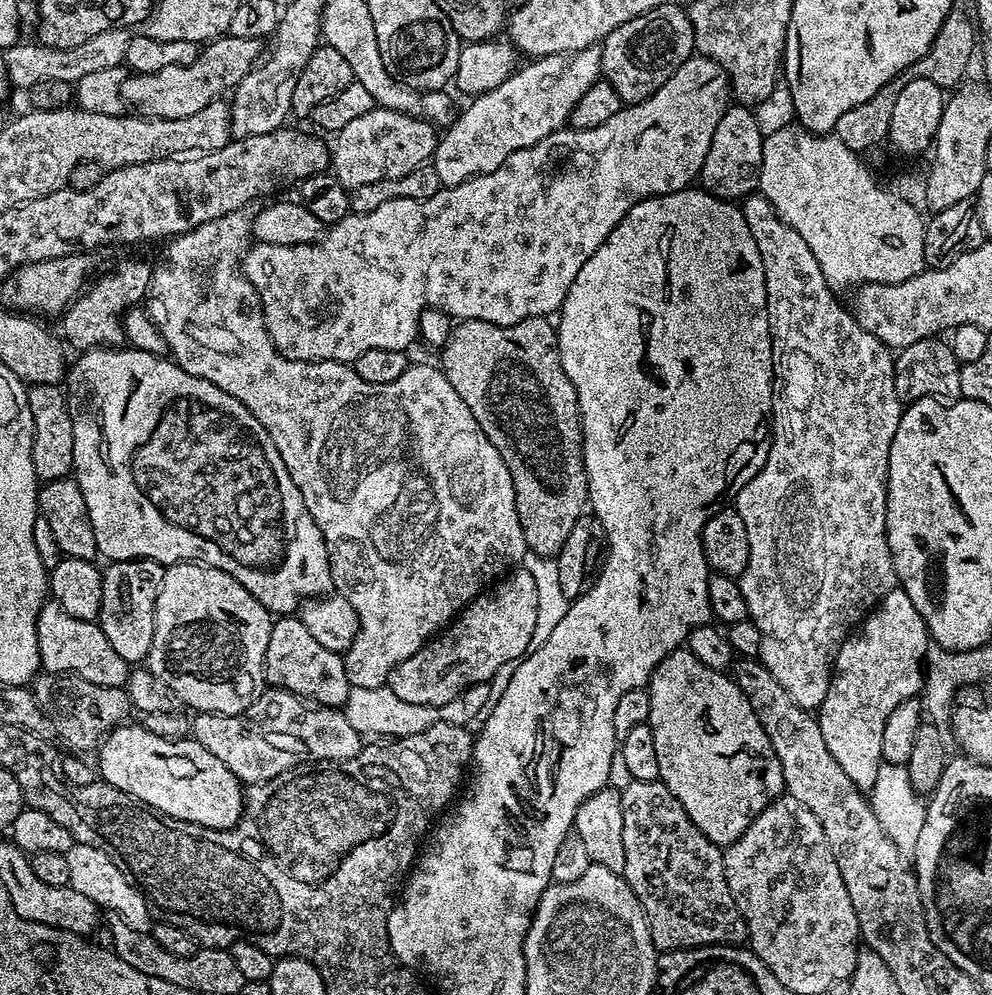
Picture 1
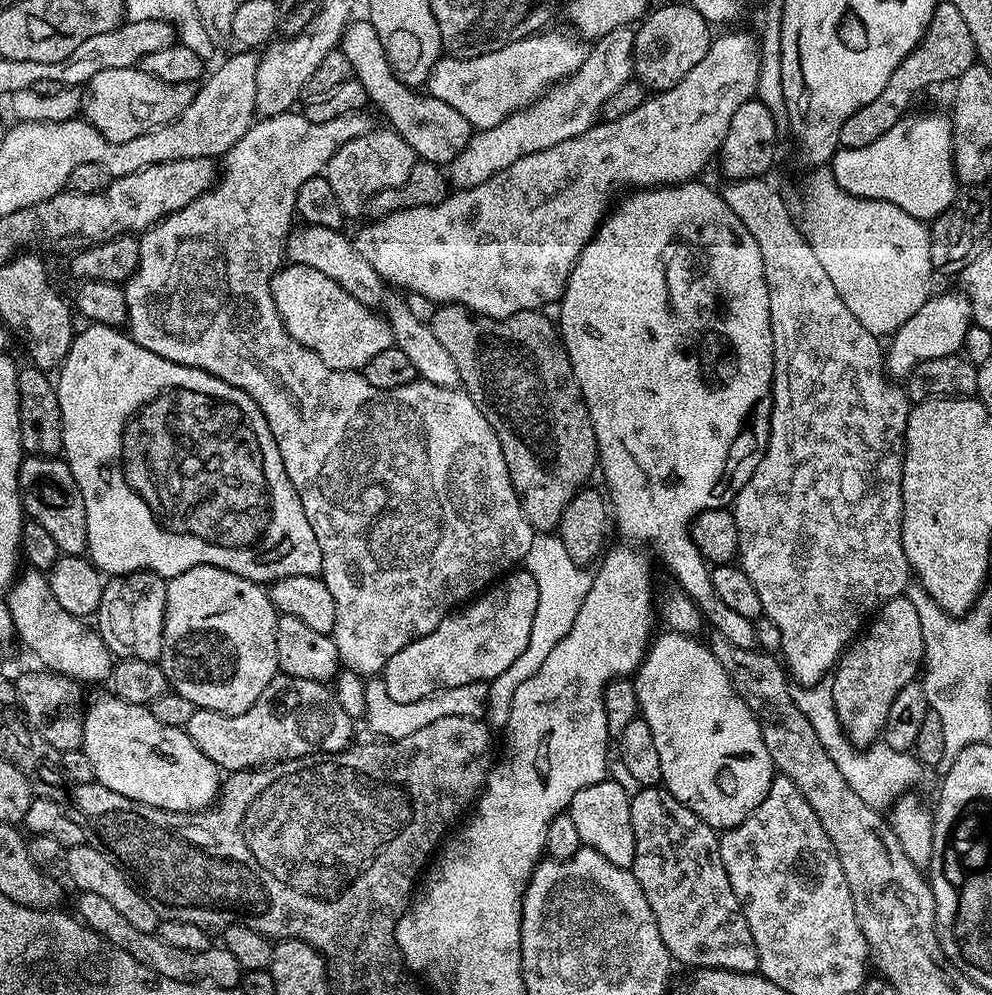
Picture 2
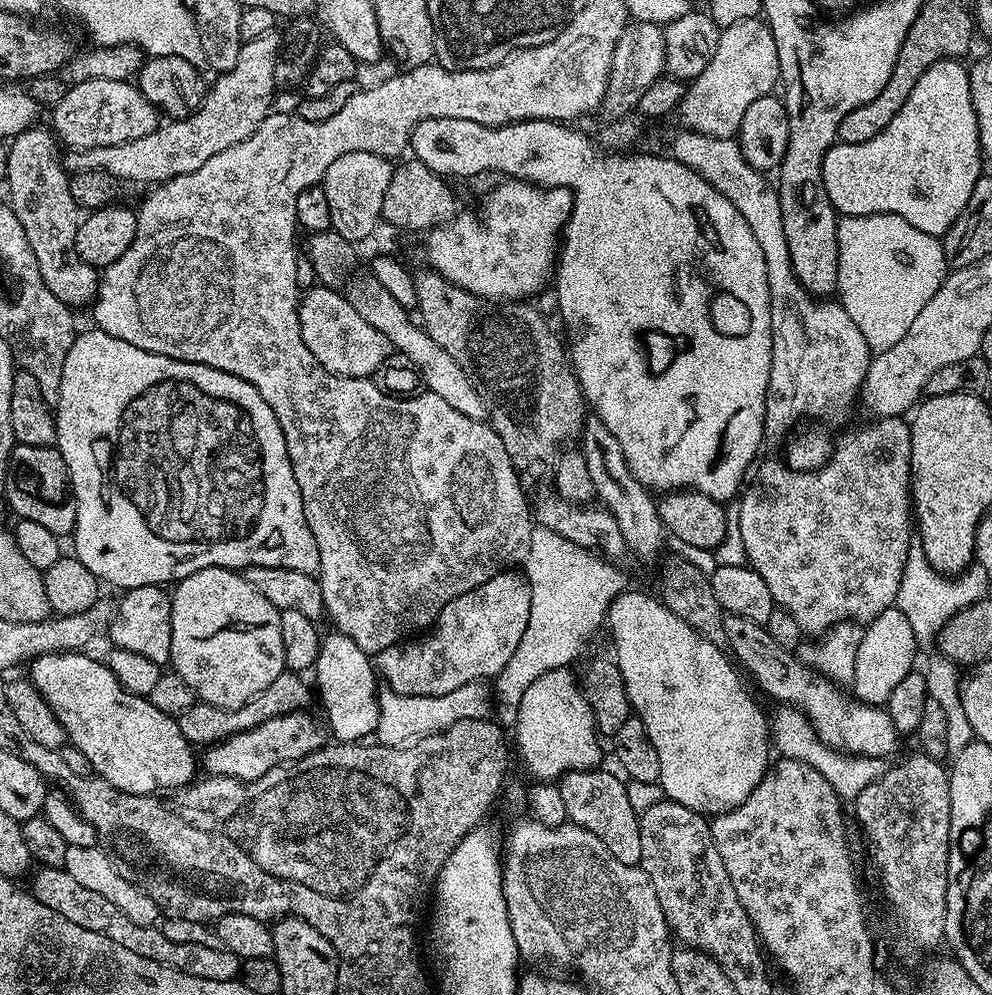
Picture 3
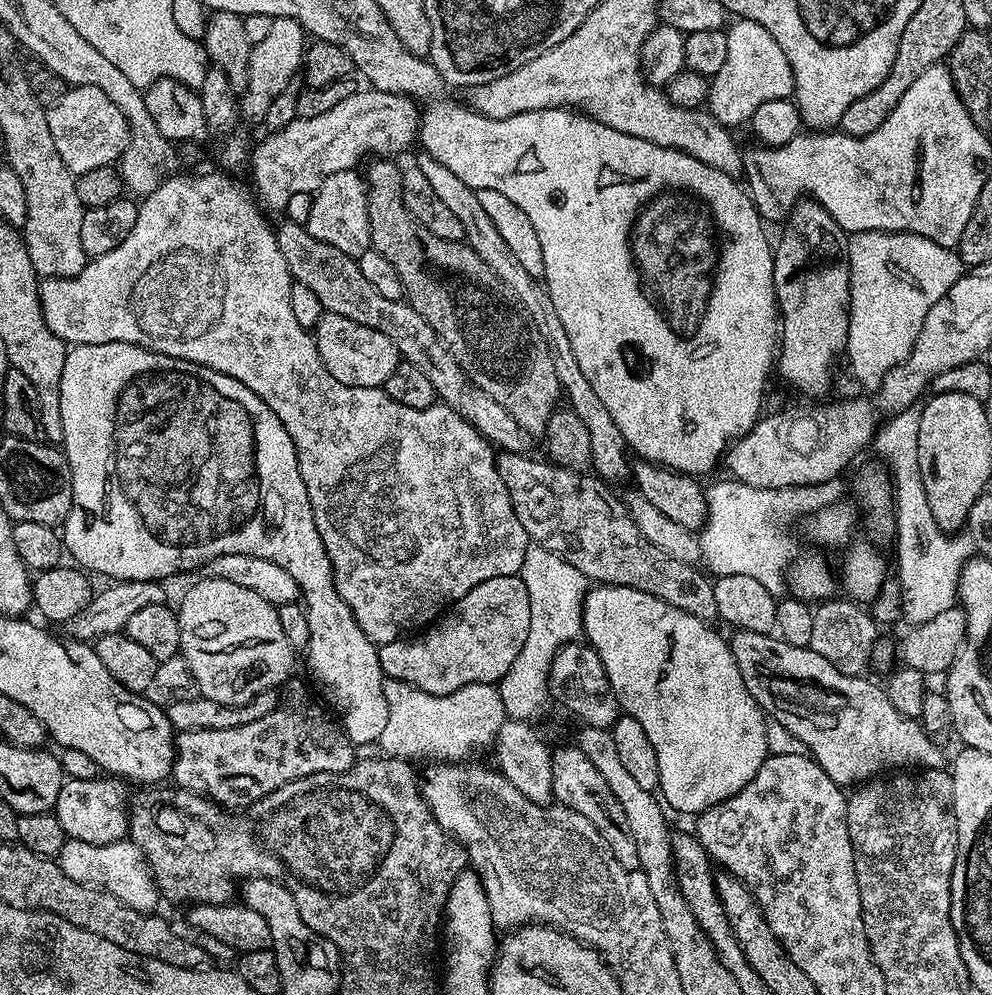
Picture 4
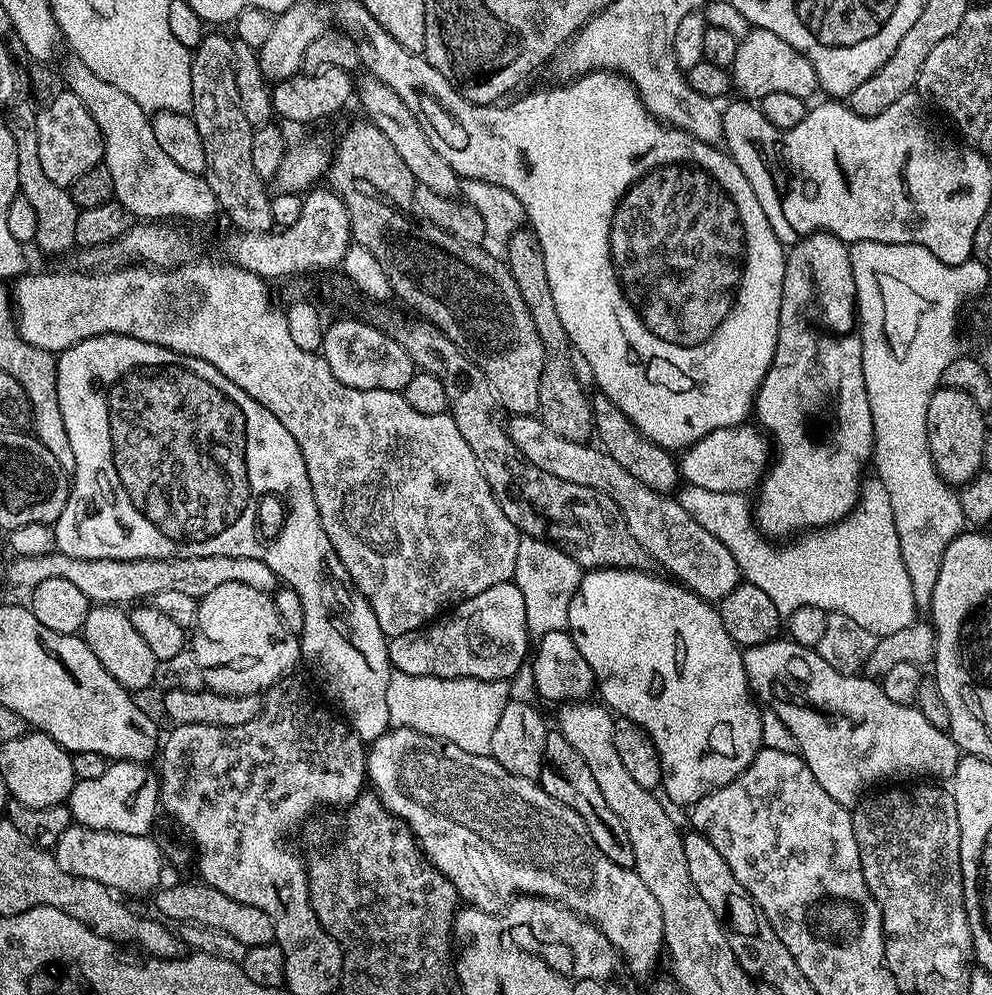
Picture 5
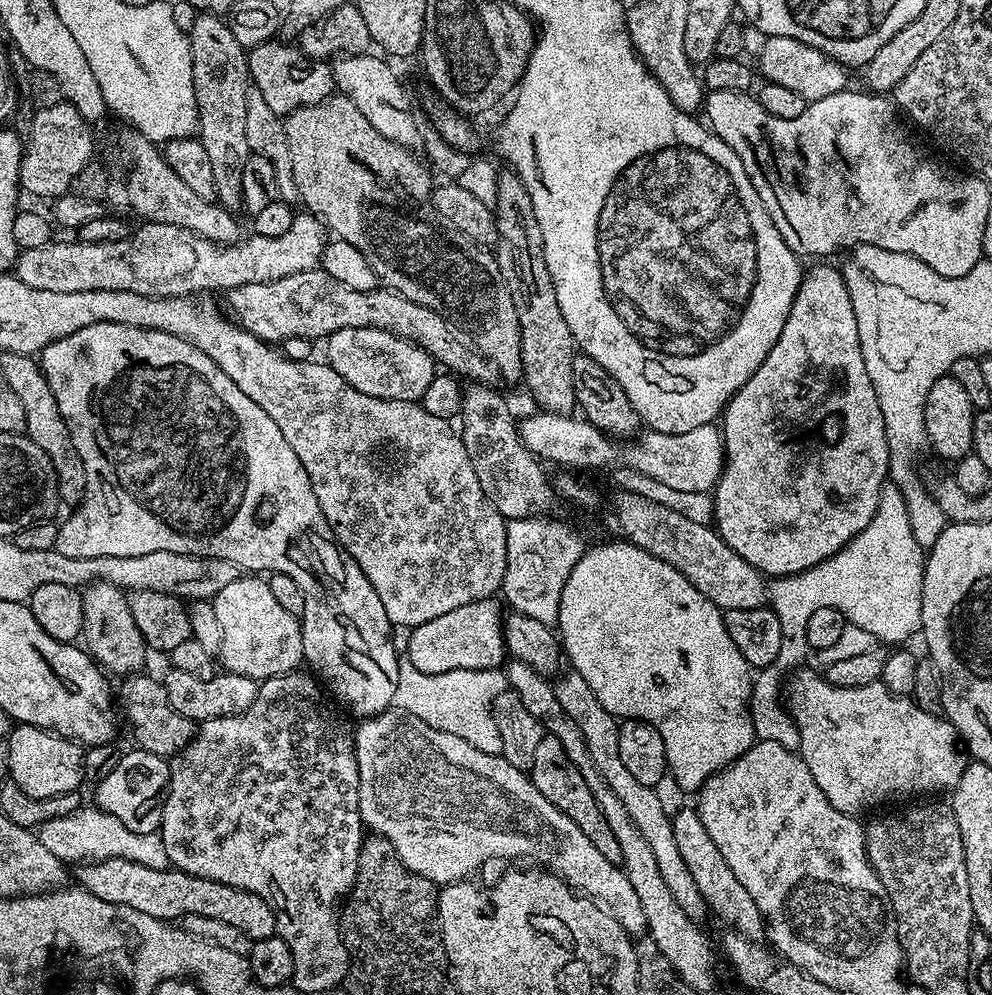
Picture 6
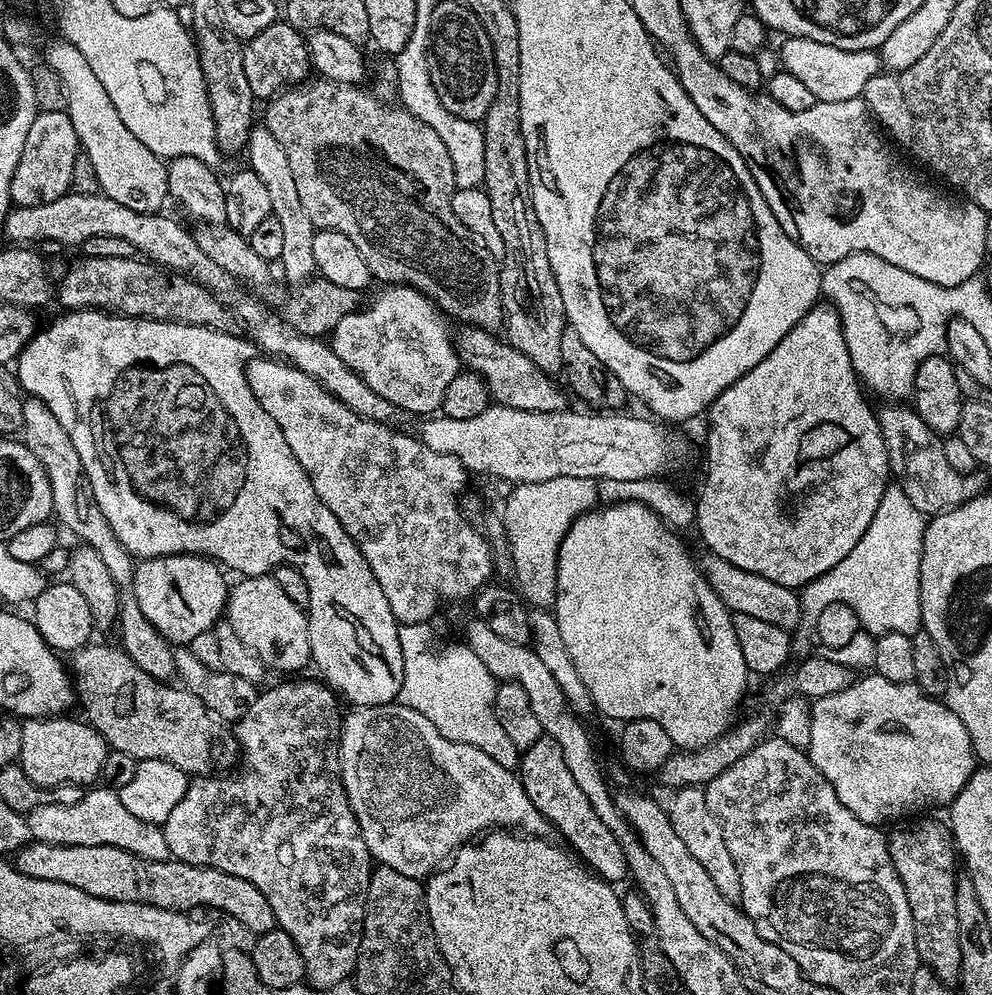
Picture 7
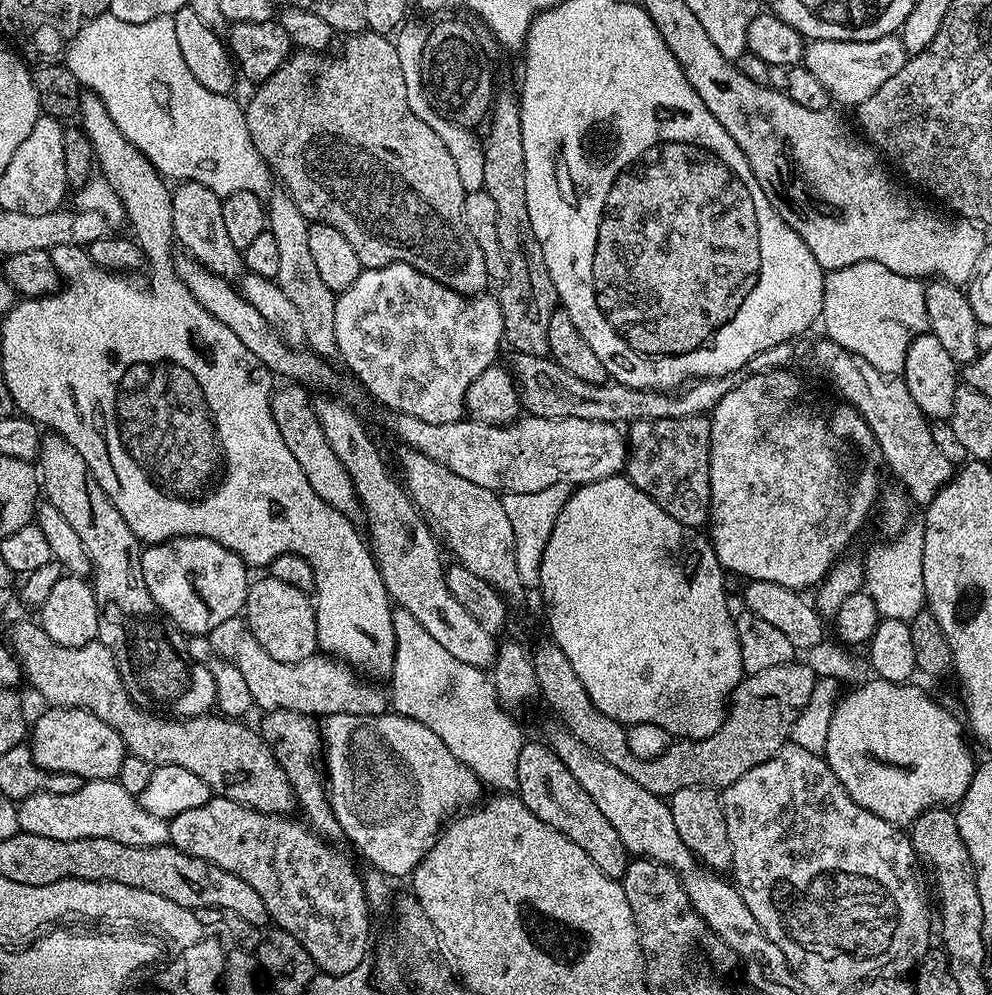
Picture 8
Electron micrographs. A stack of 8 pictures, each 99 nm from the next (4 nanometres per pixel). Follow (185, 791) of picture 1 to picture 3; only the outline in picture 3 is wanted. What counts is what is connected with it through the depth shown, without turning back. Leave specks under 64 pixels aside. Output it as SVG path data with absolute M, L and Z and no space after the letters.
M51 652L45 656L38 656L31 661L30 679L34 687L55 710L59 722L64 727L65 737L90 758L93 773L110 782L118 790L133 792L134 794L159 793L161 790L179 790L193 783L198 772L198 756L194 753L193 745L182 734L179 719L175 716L162 714L158 706L154 706L143 696L130 694L114 678L103 659L91 660L78 652Z

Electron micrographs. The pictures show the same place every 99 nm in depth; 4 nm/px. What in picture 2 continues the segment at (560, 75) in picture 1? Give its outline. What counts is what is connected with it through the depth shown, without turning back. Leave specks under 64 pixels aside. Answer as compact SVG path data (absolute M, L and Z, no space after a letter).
M631 27L615 28L610 34L599 37L593 48L587 49L580 69L567 80L559 81L535 100L528 108L510 114L498 126L473 131L468 145L450 165L450 184L453 189L473 188L514 166L518 158L558 146L566 138L578 138L595 127L601 119L604 105L623 84L629 83L634 76L632 62L632 41L634 32Z

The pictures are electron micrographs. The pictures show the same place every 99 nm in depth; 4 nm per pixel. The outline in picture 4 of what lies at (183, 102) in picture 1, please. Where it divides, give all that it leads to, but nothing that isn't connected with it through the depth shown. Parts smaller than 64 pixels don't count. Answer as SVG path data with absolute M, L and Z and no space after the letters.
M72 86L58 98L53 108L47 109L51 137L54 140L54 147L62 162L69 168L74 177L86 174L88 170L95 170L98 167L115 165L120 156L128 149L128 143L132 141L132 131L128 128L128 119L124 112L114 106L98 86Z

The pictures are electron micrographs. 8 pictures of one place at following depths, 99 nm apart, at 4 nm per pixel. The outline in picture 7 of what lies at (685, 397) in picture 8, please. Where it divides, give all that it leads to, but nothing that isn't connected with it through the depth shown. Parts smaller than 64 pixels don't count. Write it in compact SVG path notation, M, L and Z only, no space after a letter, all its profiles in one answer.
M468 326L463 331L464 334L457 335L454 340L461 365L488 383L489 397L495 403L527 412L563 412L569 407L569 397L565 389L563 387L560 389L552 381L555 379L549 373L542 371L537 364L530 362L526 354L514 350L514 346L509 344L507 339L500 337L499 340L496 334L483 328Z

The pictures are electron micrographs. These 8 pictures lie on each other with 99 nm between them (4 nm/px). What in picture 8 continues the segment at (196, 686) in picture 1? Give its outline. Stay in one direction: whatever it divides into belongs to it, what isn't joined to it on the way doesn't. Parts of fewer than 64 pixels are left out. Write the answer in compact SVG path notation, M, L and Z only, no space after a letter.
M265 575L248 589L248 600L244 603L243 615L246 617L246 628L250 635L270 654L270 658L278 658L278 662L297 664L302 658L317 655L316 643L316 605L313 597L302 590L294 590L294 586L286 586L286 582L278 582L273 576Z

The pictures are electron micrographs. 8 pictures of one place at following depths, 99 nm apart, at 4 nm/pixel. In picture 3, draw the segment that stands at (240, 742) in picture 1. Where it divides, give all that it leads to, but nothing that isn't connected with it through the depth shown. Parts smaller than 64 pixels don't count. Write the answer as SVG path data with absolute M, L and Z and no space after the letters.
M284 671L262 694L258 694L250 703L243 704L241 708L219 708L213 704L198 702L190 706L190 710L183 712L179 719L182 734L193 746L211 746L220 743L228 736L245 732L247 728L270 720L275 716L285 716L291 712L299 712L309 707L308 703L314 696L308 693L308 688L303 684L301 677L295 672Z

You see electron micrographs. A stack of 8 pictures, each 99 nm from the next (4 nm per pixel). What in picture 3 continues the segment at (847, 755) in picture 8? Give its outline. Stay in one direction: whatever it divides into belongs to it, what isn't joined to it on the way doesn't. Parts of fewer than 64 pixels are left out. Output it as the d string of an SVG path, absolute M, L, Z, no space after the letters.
M728 616L727 647L732 648L731 655L741 665L752 671L756 684L768 696L781 700L781 705L791 706L806 717L809 724L822 738L822 742L836 751L850 756L870 756L888 758L896 748L898 733L894 722L890 722L883 707L864 704L861 700L843 696L841 689L831 680L817 674L804 664L793 653L786 651L774 638L770 638L767 627L750 622L750 618Z

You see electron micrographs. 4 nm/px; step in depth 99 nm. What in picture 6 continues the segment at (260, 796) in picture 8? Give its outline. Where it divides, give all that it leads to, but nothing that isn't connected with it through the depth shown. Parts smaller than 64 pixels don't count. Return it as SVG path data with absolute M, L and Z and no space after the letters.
M137 674L121 679L118 684L118 708L128 719L128 728L132 731L135 747L150 754L171 758L181 752L196 734L197 725L190 718L178 714L166 698L166 690L159 679L149 674Z

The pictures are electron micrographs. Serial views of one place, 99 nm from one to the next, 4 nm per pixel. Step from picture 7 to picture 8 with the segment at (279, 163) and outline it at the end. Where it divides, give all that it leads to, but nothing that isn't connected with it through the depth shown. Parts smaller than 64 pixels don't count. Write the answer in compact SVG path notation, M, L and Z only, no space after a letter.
M283 190L273 191L266 200L266 228L274 234L274 242L278 246L278 274L275 281L282 294L290 298L290 303L298 309L302 318L302 331L305 332L305 345L317 356L335 357L338 353L338 334L334 334L334 306L337 293L322 282L314 257L310 255L308 226L310 221L304 217L302 210L294 206L294 202Z

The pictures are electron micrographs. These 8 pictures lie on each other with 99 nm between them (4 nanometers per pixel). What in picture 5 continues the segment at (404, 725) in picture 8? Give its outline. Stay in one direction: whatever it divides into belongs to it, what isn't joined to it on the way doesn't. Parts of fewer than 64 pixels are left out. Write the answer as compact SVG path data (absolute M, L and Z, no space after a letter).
M389 727L387 732L383 732L380 737L371 741L366 755L368 757L367 783L380 797L384 807L389 812L393 812L399 820L405 821L412 829L412 835L415 836L420 851L427 856L429 862L442 875L450 878L450 882L456 884L456 891L461 901L467 902L471 907L483 912L500 912L518 896L542 896L546 900L554 900L571 912L576 912L585 920L589 920L598 930L602 930L602 934L606 934L608 941L624 957L624 964L633 977L648 976L655 970L656 963L659 962L660 956L662 960L662 953L665 951L662 910L658 910L658 898L654 898L654 894L650 894L650 886L646 886L646 882L642 882L642 878L638 878L638 874L633 869L618 866L618 862L610 862L610 858L606 858L606 854L602 854L602 850L598 850L594 838L590 838L590 830L586 830L586 822L582 822L582 818L578 818L578 814L574 814L574 810L570 810L562 802L550 798L550 794L546 794L546 790L540 787L537 781L527 780L518 774L510 774L510 770L498 766L498 762L491 756L466 754L466 750L462 750L462 746L454 746L454 742L439 740L430 734L422 734L418 730L410 730L409 728Z

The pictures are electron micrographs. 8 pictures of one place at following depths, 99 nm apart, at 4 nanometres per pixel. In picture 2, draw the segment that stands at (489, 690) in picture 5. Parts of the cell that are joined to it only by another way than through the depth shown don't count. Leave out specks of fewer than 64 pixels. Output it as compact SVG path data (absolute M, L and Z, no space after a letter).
M372 678L365 684L368 685L364 688L364 716L368 719L368 728L376 735L373 737L383 738L388 742L407 741L408 736L415 731L447 715L483 717L488 707L488 684L482 681L447 688L445 692L436 692L418 702L394 702L394 698L386 694L383 679Z

